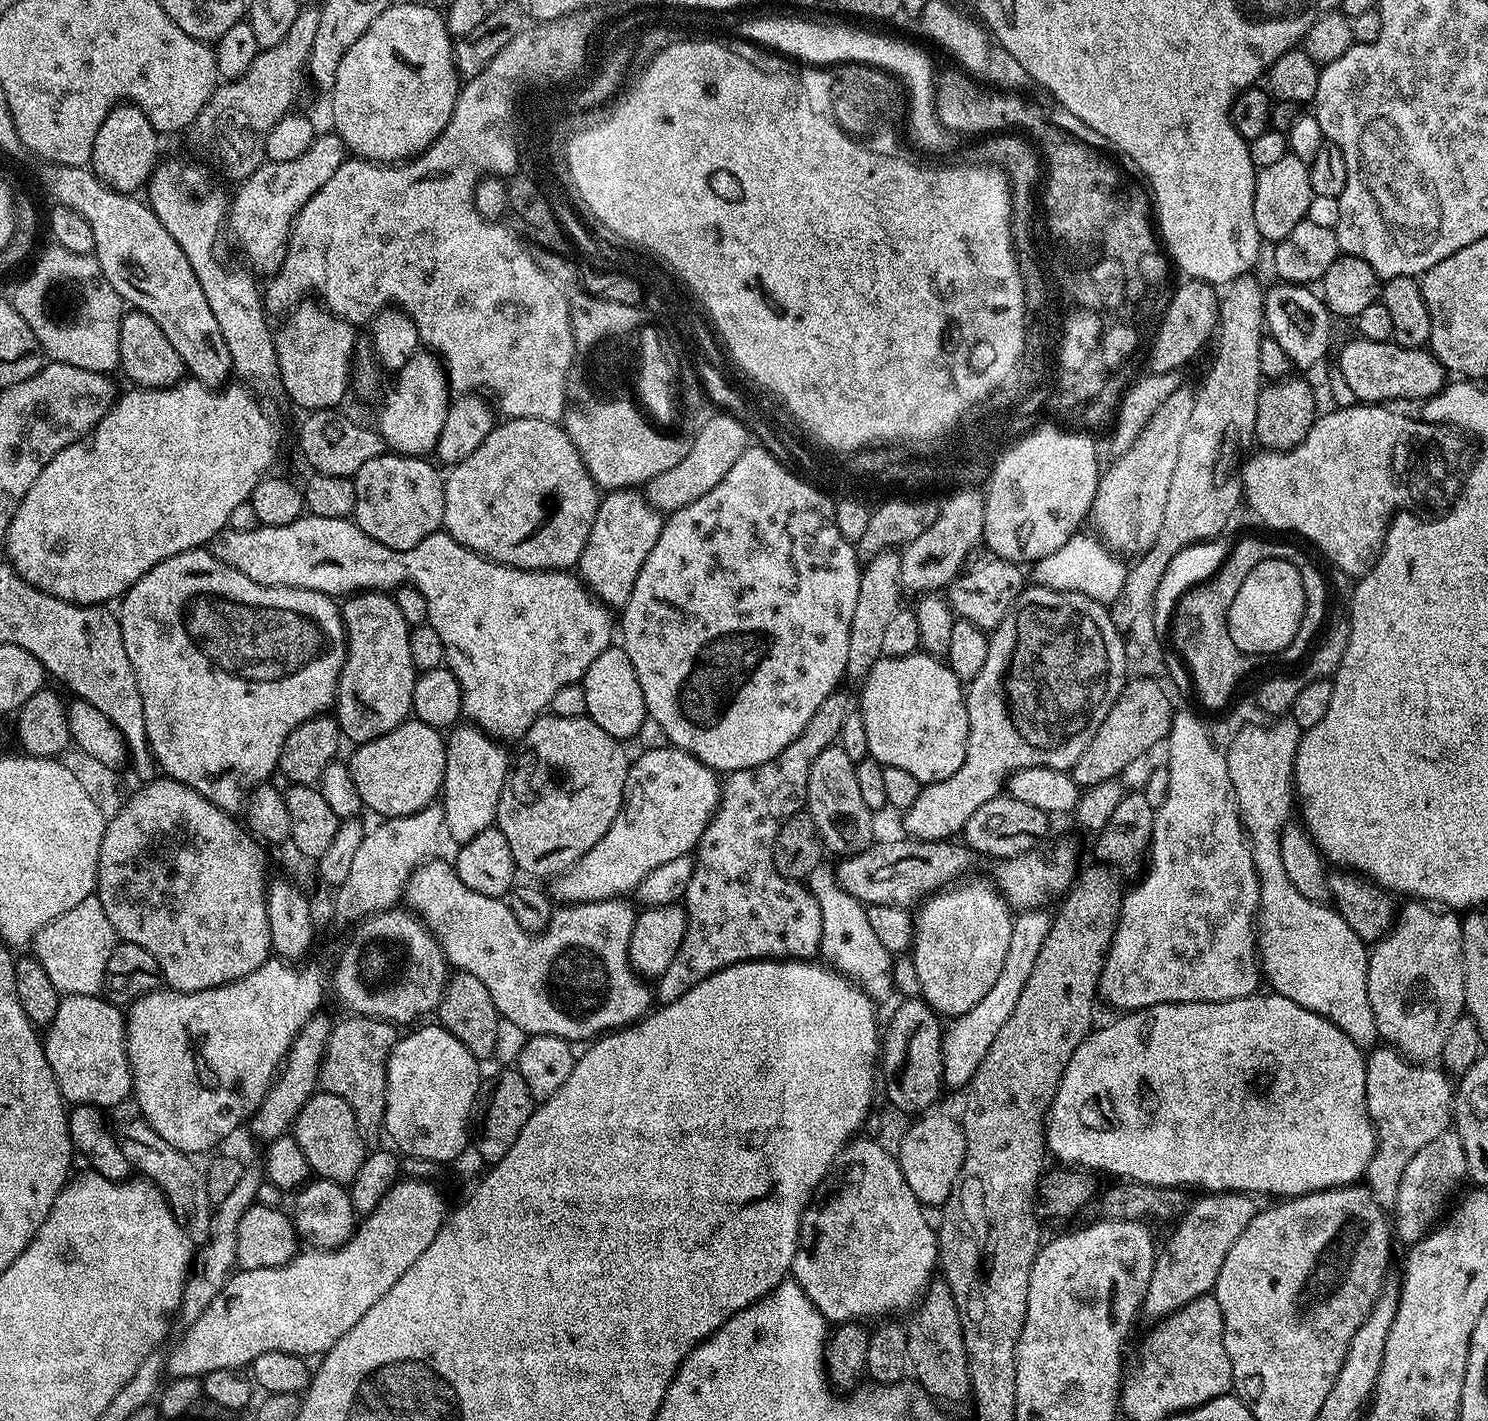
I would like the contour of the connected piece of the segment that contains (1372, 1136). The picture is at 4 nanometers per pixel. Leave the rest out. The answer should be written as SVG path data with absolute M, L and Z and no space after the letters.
M1275 994L1260 995L1243 996L1226 1002L1155 1004L1149 1008L1125 1011L1117 1015L1120 1017L1113 1024L1089 1032L1078 1050L1074 1050L1052 1105L1048 1108L1047 1151L1051 1155L1053 1152L1064 1163L1061 1165L1091 1170L1093 1173L1104 1171L1112 1176L1108 1178L1149 1184L1155 1188L1204 1188L1200 1190L1208 1194L1247 1192L1261 1197L1295 1198L1305 1196L1307 1192L1322 1192L1325 1188L1355 1185L1368 1169L1376 1149L1376 1126L1368 1112L1366 1098L1365 1053L1342 1029L1334 1026L1334 1022L1298 1006L1298 1002L1290 1002L1290 998Z

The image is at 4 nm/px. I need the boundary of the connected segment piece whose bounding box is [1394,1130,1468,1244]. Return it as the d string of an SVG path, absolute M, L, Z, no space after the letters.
M1454 1130L1443 1132L1434 1138L1434 1141L1428 1142L1422 1150L1418 1150L1414 1158L1407 1163L1400 1179L1394 1209L1398 1214L1398 1222L1396 1221L1394 1226L1397 1237L1401 1237L1406 1244L1413 1244L1427 1235L1446 1200L1452 1197L1461 1182L1467 1179L1467 1172L1465 1151Z

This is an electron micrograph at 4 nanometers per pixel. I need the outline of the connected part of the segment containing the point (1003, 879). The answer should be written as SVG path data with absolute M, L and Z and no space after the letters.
M1060 840L1056 845L1041 843L1029 852L1014 857L997 859L990 873L1000 890L1000 895L1016 910L1032 910L1051 896L1059 897L1074 881L1076 868L1076 844L1072 840Z

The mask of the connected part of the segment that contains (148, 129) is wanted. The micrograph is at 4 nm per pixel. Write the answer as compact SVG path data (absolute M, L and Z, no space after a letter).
M121 102L111 108L94 138L92 147L90 168L96 171L97 178L101 180L97 181L114 192L125 194L135 193L135 188L143 189L161 155L159 139L161 137L150 118L137 104Z

